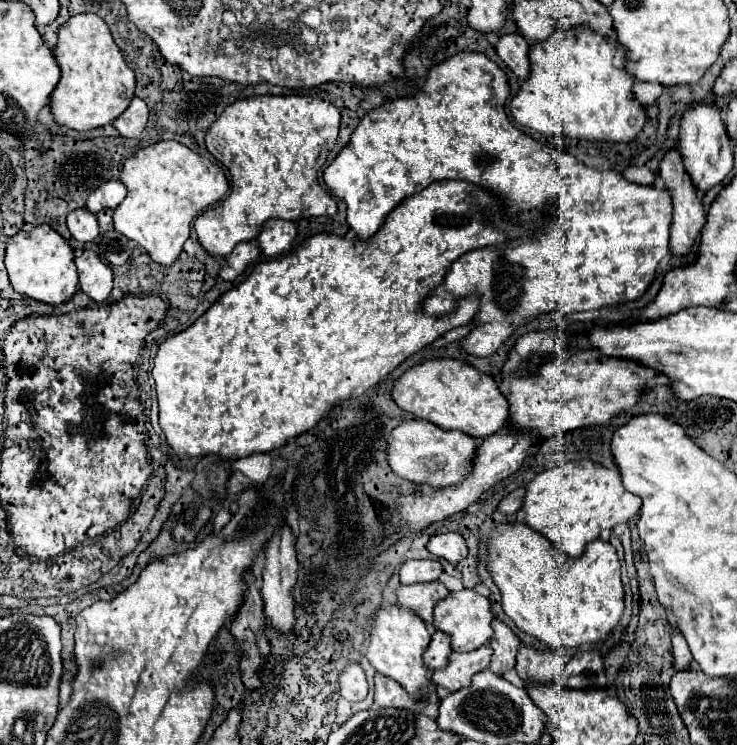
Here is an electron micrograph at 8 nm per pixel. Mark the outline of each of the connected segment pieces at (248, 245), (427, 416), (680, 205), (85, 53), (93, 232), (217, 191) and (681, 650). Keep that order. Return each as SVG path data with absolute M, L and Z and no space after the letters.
M242 242L238 244L232 254L226 258L226 264L220 270L222 280L236 280L250 264L254 264L260 258L260 246L258 242Z
M454 358L428 360L424 364L418 364L418 366L410 368L394 384L392 398L394 398L394 402L402 410L412 412L420 420L432 422L432 424L440 426L442 430L460 430L460 432L470 434L474 438L488 438L488 436L504 430L510 424L510 406L508 406L508 400L498 390L498 384L494 382L494 378L490 378L484 372L478 372L476 368L472 368L468 364L460 364L460 360L454 360Z
M670 150L664 160L660 162L660 178L666 186L666 190L672 196L672 206L674 206L674 218L672 218L672 226L670 226L670 246L672 246L672 254L688 254L698 232L702 230L704 222L706 222L706 212L700 204L698 194L694 194L694 186L690 182L690 176L686 174L684 166L682 166L682 158L678 154L678 150Z
M76 14L62 24L54 56L62 70L62 78L50 100L58 124L78 132L92 130L114 122L132 102L136 90L134 72L124 62L108 24L98 14Z
M76 208L74 212L68 214L66 218L68 222L68 230L70 234L78 240L78 242L92 242L100 230L98 230L98 220L96 214L92 214L86 208Z
M176 140L158 142L158 144L142 148L136 156L126 160L122 174L120 174L120 180L126 184L128 196L114 210L114 228L118 232L122 232L126 238L134 240L138 246L142 246L154 262L166 264L166 266L174 264L176 258L180 256L184 242L190 238L192 222L208 206L218 202L228 192L228 180L226 180L222 168L218 168L210 160L198 156L196 152L192 152L190 148L186 148L184 144L180 144Z
M672 632L672 648L674 648L674 660L676 660L676 670L690 666L692 654L688 650L688 644L682 636L682 632Z

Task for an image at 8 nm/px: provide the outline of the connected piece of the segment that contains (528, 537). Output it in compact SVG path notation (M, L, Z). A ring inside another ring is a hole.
M498 526L488 540L488 570L496 586L502 592L502 608L512 618L518 630L534 636L550 648L580 648L584 644L604 642L612 630L618 626L624 612L624 590L620 582L620 560L612 544L604 540L594 540L586 546L580 558L570 558L558 550L546 536L528 528L518 526Z

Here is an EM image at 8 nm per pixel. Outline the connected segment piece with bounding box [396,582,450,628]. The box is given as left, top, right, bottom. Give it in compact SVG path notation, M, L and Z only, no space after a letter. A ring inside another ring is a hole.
M428 582L428 584L414 584L414 586L400 586L398 606L412 610L416 616L420 616L428 628L432 628L434 622L434 608L440 600L444 600L450 592L442 582Z

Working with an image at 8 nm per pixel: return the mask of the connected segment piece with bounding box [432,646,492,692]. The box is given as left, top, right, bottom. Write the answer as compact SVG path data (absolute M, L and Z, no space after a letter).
M482 646L478 650L464 652L464 654L452 652L448 666L432 672L432 682L436 686L446 688L448 692L456 692L460 688L466 688L472 684L474 674L488 668L490 656L492 656L490 646Z

